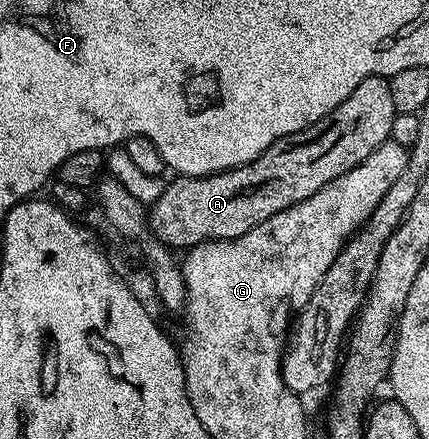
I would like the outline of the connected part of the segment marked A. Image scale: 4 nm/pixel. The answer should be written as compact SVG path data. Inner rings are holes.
M384 75L368 77L360 81L360 85L356 85L348 101L332 109L332 113L328 113L311 127L305 127L300 133L276 140L256 161L231 171L221 171L215 175L201 175L200 177L183 175L174 177L174 180L171 178L167 182L164 193L149 208L149 230L154 237L171 249L178 249L178 247L189 249L198 243L206 243L210 239L239 239L241 235L248 233L248 229L312 197L312 193L324 189L328 181L360 165L360 161L364 161L368 153L372 153L378 146L390 139L395 114L389 78Z

